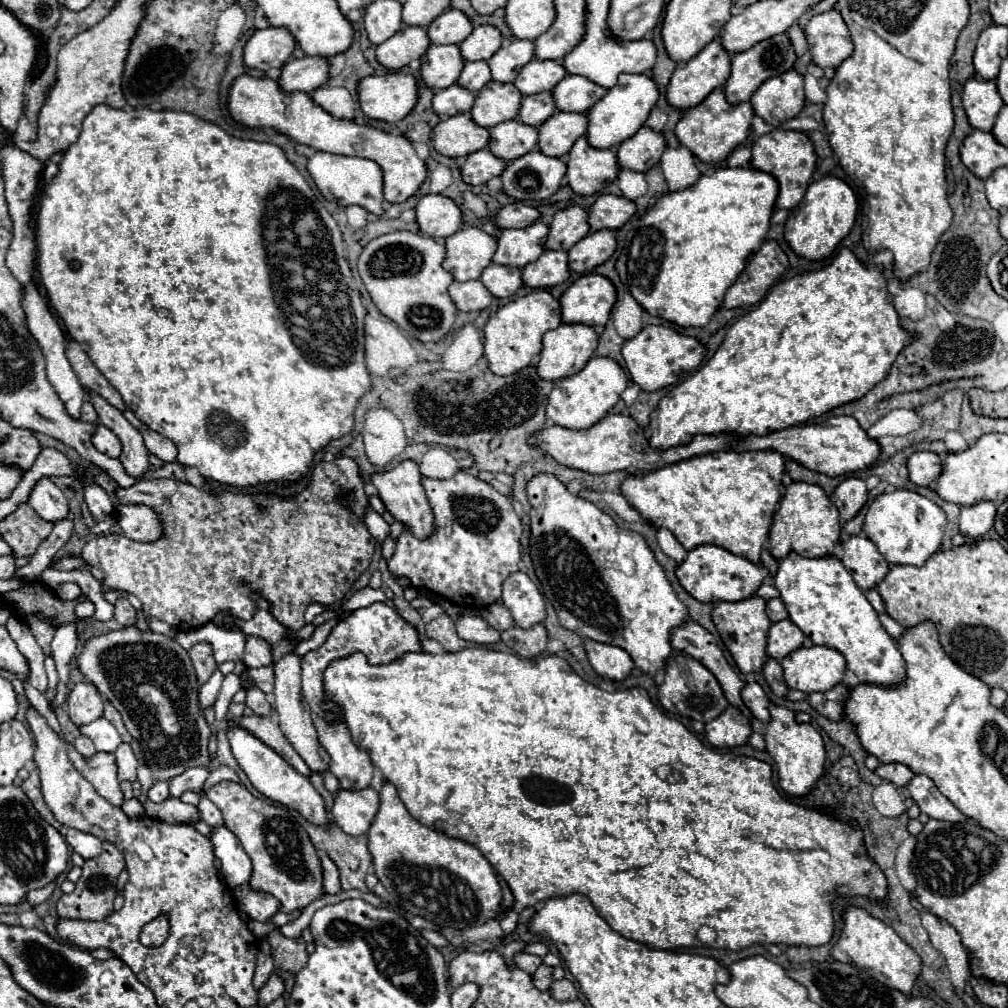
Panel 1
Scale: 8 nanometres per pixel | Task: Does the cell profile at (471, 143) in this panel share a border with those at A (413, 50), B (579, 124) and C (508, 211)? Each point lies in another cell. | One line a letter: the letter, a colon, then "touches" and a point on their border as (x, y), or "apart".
A: apart
B: apart
C: apart

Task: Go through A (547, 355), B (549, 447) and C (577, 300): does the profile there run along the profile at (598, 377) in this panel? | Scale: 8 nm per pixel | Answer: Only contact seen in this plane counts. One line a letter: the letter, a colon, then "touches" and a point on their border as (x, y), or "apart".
A: touches (575, 372)
B: touches (581, 429)
C: apart

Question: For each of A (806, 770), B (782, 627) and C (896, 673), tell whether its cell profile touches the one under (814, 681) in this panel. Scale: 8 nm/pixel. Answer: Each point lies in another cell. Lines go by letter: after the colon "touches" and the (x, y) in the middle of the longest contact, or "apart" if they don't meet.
A: apart
B: touches (791, 652)
C: touches (836, 650)

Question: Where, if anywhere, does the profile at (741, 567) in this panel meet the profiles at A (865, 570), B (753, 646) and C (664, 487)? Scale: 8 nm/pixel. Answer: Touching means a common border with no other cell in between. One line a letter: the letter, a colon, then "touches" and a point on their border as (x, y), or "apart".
A: apart
B: touches (734, 601)
C: touches (726, 549)

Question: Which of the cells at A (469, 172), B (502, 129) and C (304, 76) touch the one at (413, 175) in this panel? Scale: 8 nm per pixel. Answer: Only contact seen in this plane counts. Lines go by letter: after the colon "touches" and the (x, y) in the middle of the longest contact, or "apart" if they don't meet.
A: apart
B: apart
C: touches (290, 91)

